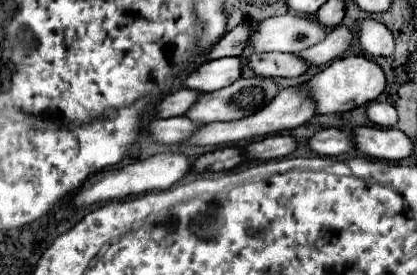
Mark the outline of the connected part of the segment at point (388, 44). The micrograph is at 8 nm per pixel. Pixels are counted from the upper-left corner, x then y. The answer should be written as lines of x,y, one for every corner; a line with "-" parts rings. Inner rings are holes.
364,21
360,25
360,45
372,57
390,57
394,53
394,37
378,21

